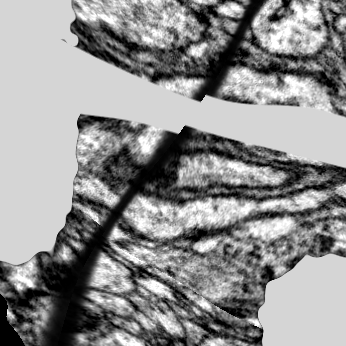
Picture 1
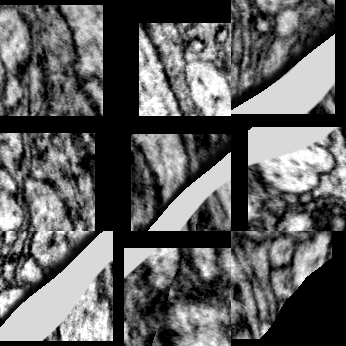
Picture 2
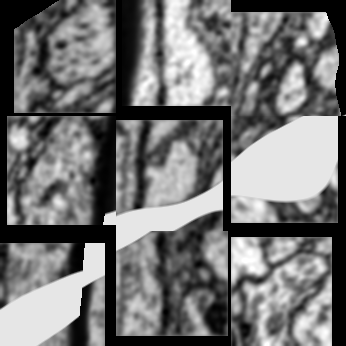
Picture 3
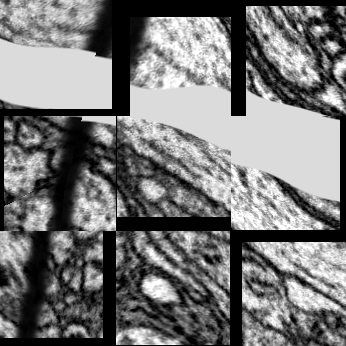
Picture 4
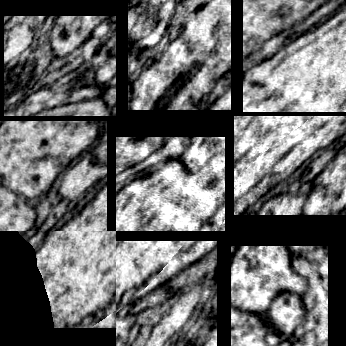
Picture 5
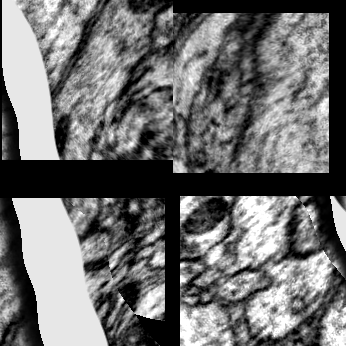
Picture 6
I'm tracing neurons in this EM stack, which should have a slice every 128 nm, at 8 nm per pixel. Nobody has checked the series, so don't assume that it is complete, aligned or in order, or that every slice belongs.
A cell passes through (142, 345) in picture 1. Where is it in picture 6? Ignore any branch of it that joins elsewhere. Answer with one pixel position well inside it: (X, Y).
(206, 278)

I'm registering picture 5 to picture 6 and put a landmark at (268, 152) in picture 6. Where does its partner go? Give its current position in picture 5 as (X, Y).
(108, 258)

